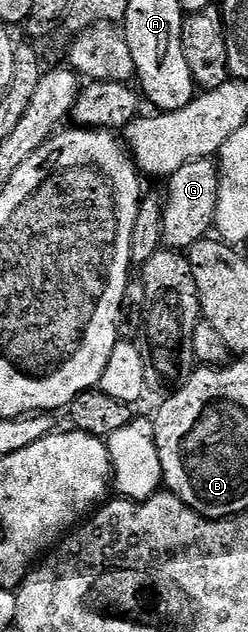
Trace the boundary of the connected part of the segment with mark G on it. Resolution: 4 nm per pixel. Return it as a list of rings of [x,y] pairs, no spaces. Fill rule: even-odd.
[[[196,159],[168,176],[164,206],[163,244],[184,252],[210,234],[217,216],[218,177],[220,170],[214,160]]]

